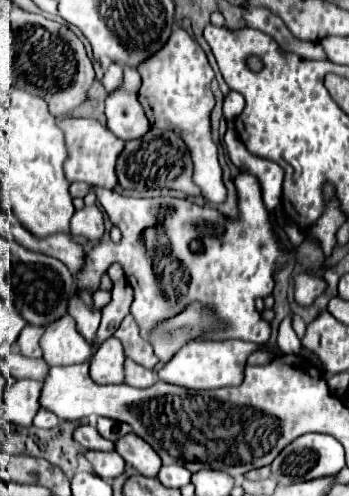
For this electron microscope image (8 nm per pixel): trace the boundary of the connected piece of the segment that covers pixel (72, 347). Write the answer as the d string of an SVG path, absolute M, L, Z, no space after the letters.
M64 316L56 320L56 324L46 326L40 346L48 366L82 364L92 358L92 346L76 330L76 320L72 316Z

